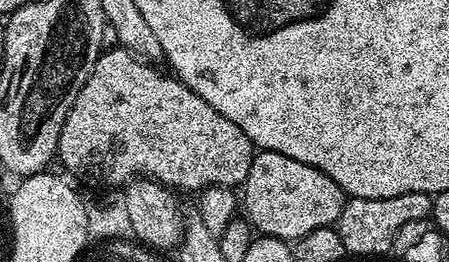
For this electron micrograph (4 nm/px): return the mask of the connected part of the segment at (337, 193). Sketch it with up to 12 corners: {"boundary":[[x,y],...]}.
{"boundary":[[269,149],[242,186],[257,234],[295,243],[335,226],[330,175]]}

